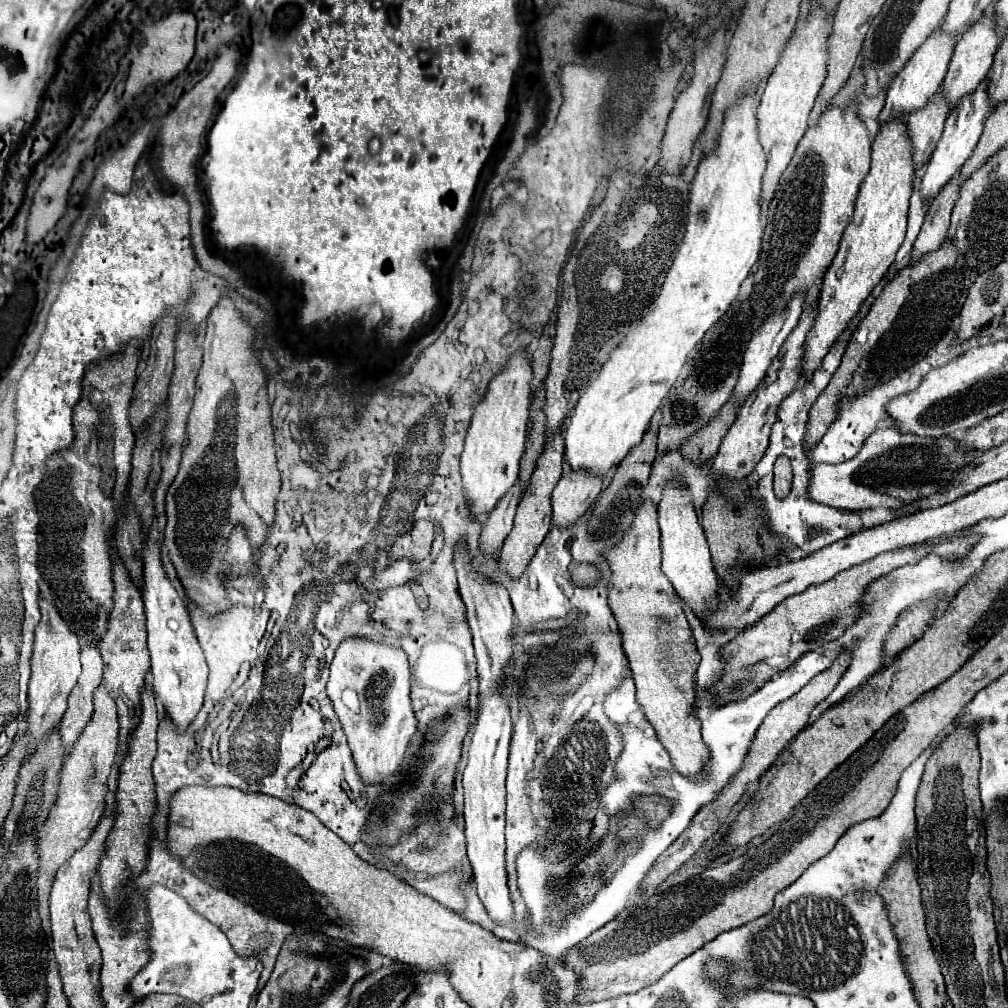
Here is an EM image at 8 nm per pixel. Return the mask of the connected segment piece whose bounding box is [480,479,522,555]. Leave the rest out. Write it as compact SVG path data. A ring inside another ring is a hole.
M518 479L514 483L514 489L510 489L510 493L506 493L506 497L502 497L502 501L498 501L498 505L488 513L486 523L484 523L484 531L480 537L480 549L486 555L496 553L498 547L502 547L504 539L508 537L520 495L522 495L522 485Z

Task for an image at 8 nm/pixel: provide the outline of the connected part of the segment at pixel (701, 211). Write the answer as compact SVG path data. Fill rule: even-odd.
M752 89L752 91L748 91L748 93L744 93L744 95L740 95L740 99L738 99L732 107L728 107L728 109L726 109L726 113L724 113L724 123L722 123L722 127L720 127L720 137L718 137L716 149L712 149L710 153L706 153L706 155L700 159L700 163L696 165L696 175L694 175L694 179L692 179L692 183L690 183L690 201L688 201L686 233L684 233L684 237L682 237L682 243L680 243L680 245L678 245L678 249L676 249L676 255L674 255L672 267L670 267L670 269L668 269L668 273L666 273L666 281L664 281L664 283L662 283L662 287L660 287L660 293L658 293L658 297L656 297L656 301L654 301L652 311L650 311L648 315L644 315L644 317L642 317L642 321L640 321L636 327L632 327L632 329L626 333L626 337L620 341L620 345L610 353L608 361L598 369L598 373L594 375L594 379L590 379L588 387L586 387L586 389L584 389L584 393L580 395L580 399L578 399L576 407L572 409L572 413L570 413L568 421L566 421L564 441L566 441L566 459L568 459L568 463L570 463L570 469L574 469L574 471L584 469L584 471L588 471L588 473L592 473L592 475L606 477L606 475L610 473L610 469L612 469L614 465L618 465L618 463L620 463L620 461L630 453L630 449L642 441L642 435L644 435L644 431L648 429L652 415L654 415L654 413L656 413L656 409L660 407L660 403L662 403L662 399L666 397L668 389L670 389L670 387L674 385L674 381L678 379L678 373L680 373L682 365L686 363L688 353L690 353L690 351L694 349L694 345L704 337L706 329L710 329L710 327L712 327L712 325L714 325L714 323L716 323L716 321L726 313L726 309L730 307L730 303L736 299L736 295L738 295L738 289L740 289L742 281L746 279L748 271L750 271L750 269L752 269L752 265L756 263L758 253L760 253L760 243L762 243L760 193L762 193L762 175L764 175L764 169L766 169L766 155L764 155L762 145L760 145L760 141L758 141L756 107L758 107L758 93L756 93L754 89Z

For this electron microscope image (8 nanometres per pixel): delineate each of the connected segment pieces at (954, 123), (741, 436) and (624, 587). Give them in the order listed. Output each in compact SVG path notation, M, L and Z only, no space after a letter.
M986 79L982 81L982 85L978 87L976 93L970 93L966 95L948 115L946 119L946 125L944 125L944 133L930 157L930 163L928 163L928 169L922 177L922 195L926 201L932 201L940 189L958 173L958 169L964 165L966 157L972 155L974 151L974 145L978 143L980 135L982 135L982 129L984 129L984 119L986 115L990 113L990 101L986 101Z
M814 299L812 303L806 305L798 325L794 327L794 333L790 333L790 337L786 339L786 345L782 347L782 353L778 353L778 357L774 357L774 365L770 365L770 373L766 373L766 381L762 381L762 385L758 385L758 389L754 389L754 393L750 393L750 397L744 401L742 409L738 411L738 417L732 423L730 431L724 435L720 449L718 449L716 457L712 459L712 469L716 473L722 473L730 481L740 481L750 471L754 471L756 463L762 459L762 455L768 447L770 429L776 421L778 405L796 389L798 381L802 379L806 333L812 329L816 315L818 315L818 301Z
M644 501L636 509L632 525L622 533L622 539L610 551L604 551L606 563L612 571L608 603L620 625L622 647L638 689L638 703L644 707L646 719L654 725L660 743L668 749L674 767L690 777L698 773L708 759L708 747L700 737L700 721L692 709L696 693L694 677L700 655L674 587L666 581L666 575L660 569L660 555L656 505Z

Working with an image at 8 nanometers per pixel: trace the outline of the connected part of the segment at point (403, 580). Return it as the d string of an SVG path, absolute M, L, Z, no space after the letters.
M402 557L398 561L388 563L388 567L380 573L376 573L374 577L370 577L368 581L362 583L364 589L368 591L384 591L388 587L398 587L398 585L406 585L410 581L414 581L418 575L418 571L412 567L412 561L408 557Z

